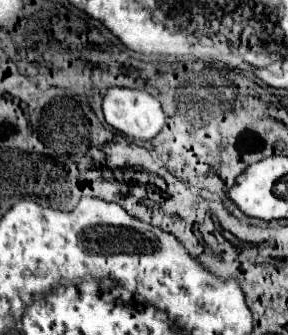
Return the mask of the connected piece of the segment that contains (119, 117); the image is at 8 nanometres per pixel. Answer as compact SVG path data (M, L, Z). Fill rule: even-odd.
M111 88L103 100L103 114L109 126L135 140L151 140L165 126L161 104L141 90Z

